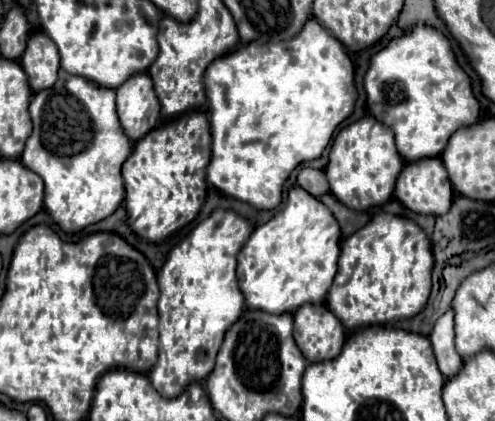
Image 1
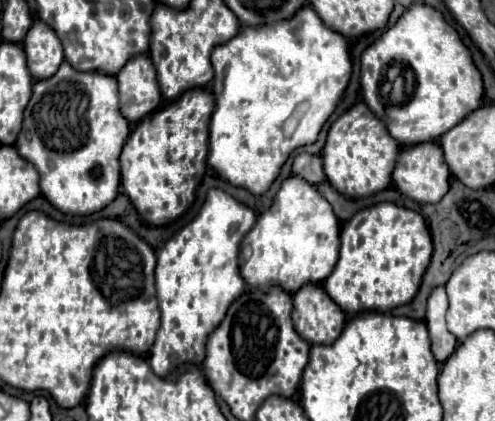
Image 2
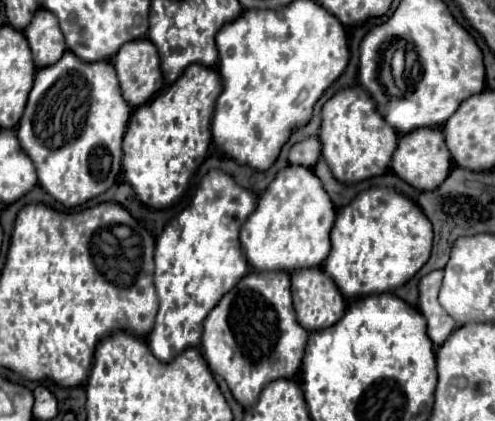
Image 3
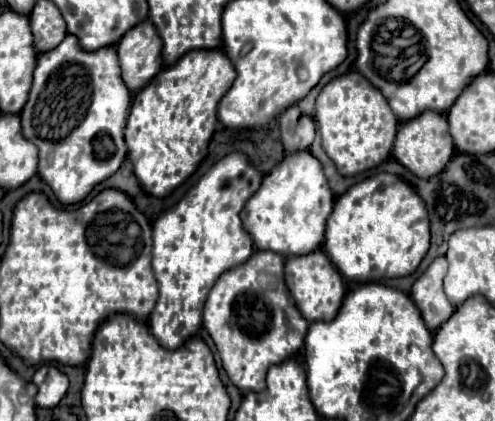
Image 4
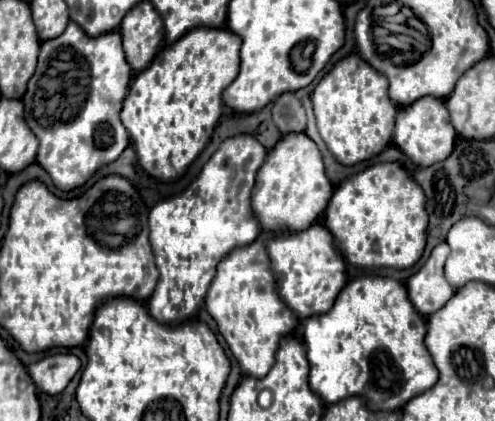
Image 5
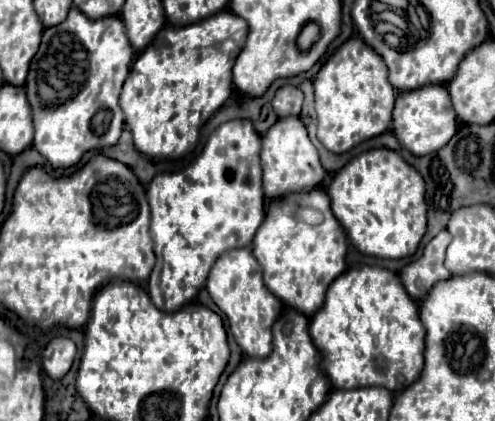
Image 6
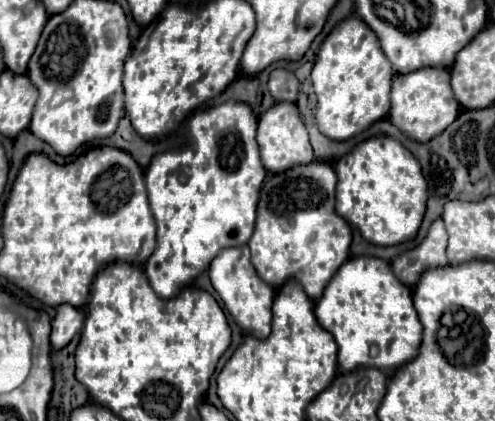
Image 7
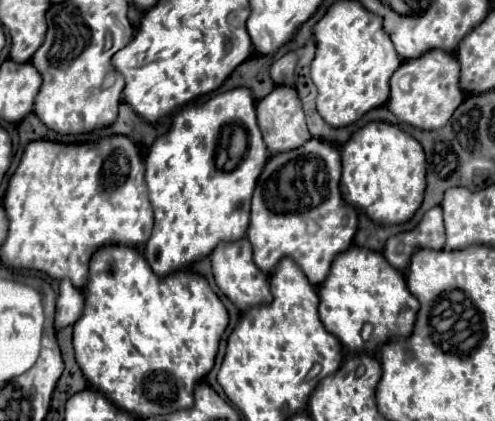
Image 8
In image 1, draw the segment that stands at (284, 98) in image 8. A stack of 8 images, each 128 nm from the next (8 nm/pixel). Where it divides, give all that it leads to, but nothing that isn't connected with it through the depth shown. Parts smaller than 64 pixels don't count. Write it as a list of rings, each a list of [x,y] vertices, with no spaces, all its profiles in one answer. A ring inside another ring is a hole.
[[[292,186],[284,210],[276,212],[264,226],[254,228],[252,236],[238,252],[238,284],[246,298],[246,306],[270,314],[292,314],[306,302],[324,302],[336,276],[338,254],[340,226],[334,214],[310,192]]]

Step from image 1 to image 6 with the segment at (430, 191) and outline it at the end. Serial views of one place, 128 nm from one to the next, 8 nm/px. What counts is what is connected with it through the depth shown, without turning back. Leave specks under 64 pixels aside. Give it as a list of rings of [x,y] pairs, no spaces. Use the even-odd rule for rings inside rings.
[[[432,84],[432,88],[420,88],[420,92],[400,92],[394,104],[392,132],[400,144],[416,156],[424,156],[440,150],[456,132],[458,116],[452,108],[448,88],[444,84]]]

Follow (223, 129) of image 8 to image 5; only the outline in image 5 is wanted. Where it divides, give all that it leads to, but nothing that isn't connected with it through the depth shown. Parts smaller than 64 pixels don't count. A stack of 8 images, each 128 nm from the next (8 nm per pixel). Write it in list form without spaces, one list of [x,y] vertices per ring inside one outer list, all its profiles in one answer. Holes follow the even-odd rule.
[[[230,136],[180,194],[152,206],[150,244],[160,278],[148,300],[148,310],[160,324],[180,324],[194,318],[216,274],[216,264],[232,248],[248,246],[258,238],[260,224],[252,216],[252,184],[264,158],[266,148],[254,136]]]

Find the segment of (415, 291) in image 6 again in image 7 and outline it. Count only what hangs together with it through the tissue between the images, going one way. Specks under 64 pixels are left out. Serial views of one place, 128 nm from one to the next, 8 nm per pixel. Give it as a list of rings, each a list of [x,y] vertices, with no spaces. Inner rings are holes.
[[[436,218],[426,238],[416,248],[406,250],[392,260],[392,272],[406,286],[414,286],[418,282],[418,276],[426,268],[448,264],[446,246],[448,246],[448,234],[444,228],[444,220]]]

